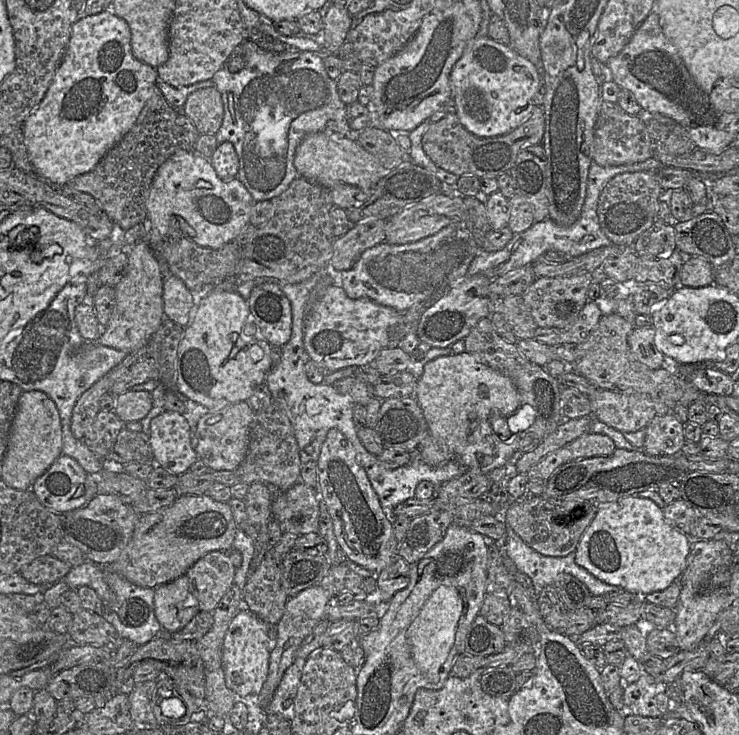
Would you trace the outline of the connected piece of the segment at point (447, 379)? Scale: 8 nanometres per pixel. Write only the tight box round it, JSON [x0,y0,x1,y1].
[415,352,528,475]

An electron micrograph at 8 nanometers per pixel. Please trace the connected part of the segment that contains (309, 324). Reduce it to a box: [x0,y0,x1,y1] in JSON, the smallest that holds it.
[303,285,402,372]

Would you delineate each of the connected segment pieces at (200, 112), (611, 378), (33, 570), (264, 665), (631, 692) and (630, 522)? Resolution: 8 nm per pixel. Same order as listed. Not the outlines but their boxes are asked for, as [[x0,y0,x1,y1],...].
[[182,86,224,134],[573,312,704,405],[20,555,72,585],[222,607,274,697],[624,669,669,717],[574,495,691,595]]

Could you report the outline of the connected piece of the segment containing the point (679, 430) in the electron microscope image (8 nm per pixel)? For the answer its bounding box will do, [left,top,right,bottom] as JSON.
[641,413,686,456]

